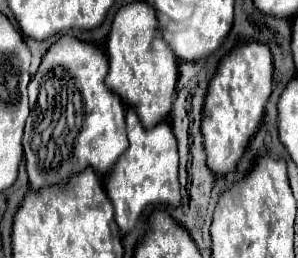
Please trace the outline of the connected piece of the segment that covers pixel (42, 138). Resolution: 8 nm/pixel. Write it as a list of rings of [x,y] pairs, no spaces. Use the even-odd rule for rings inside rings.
[[[60,37],[44,55],[38,73],[28,85],[30,117],[24,129],[24,159],[30,177],[30,187],[40,189],[44,185],[56,185],[80,173],[84,167],[94,167],[96,173],[108,175],[112,163],[128,149],[128,137],[124,131],[124,103],[118,95],[112,95],[106,87],[108,59],[104,51],[92,43],[84,43],[76,37]]]

